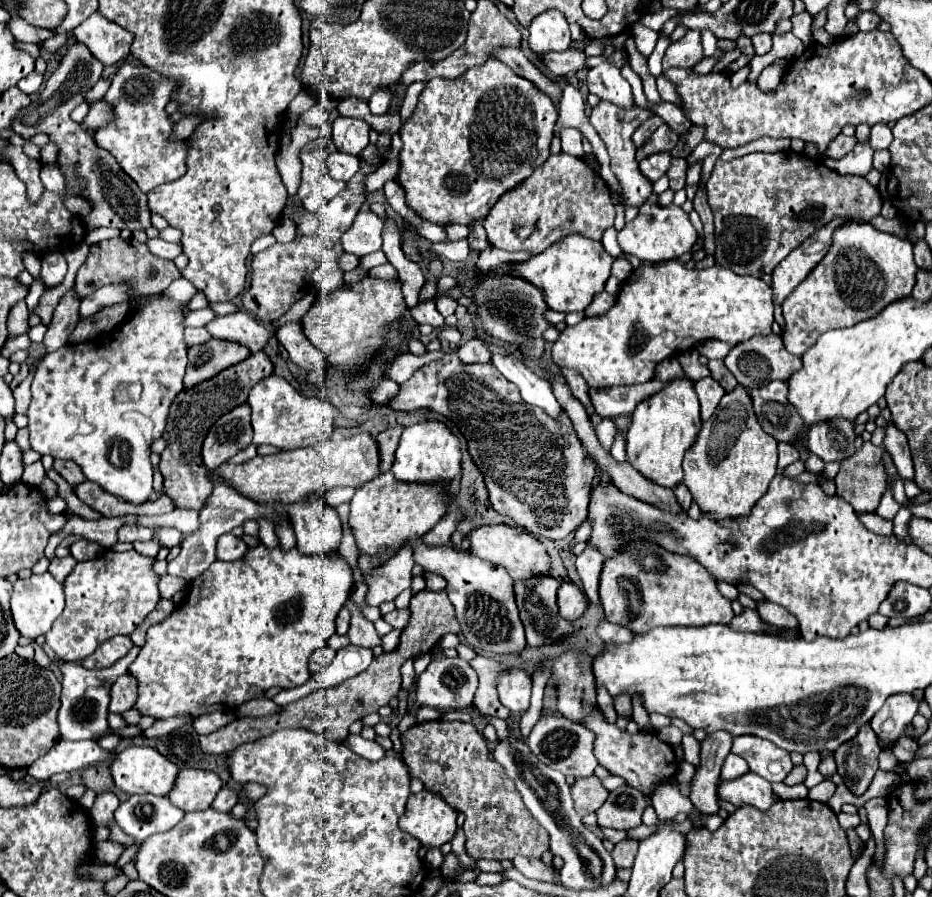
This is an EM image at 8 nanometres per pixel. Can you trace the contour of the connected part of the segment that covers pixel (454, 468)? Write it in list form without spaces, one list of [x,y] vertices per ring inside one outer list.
[[[427,420],[427,422],[407,426],[401,434],[391,470],[397,480],[405,480],[405,482],[453,480],[461,472],[461,442],[439,420]]]

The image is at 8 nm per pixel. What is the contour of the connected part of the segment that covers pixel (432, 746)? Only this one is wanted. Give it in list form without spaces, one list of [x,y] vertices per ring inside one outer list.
[[[421,722],[411,726],[401,734],[403,742],[403,762],[407,764],[413,778],[419,778],[427,790],[443,794],[455,810],[465,812],[465,852],[477,858],[491,860],[511,860],[513,856],[541,858],[549,850],[549,834],[533,822],[529,810],[521,802],[513,780],[501,770],[501,764],[489,758],[485,738],[477,732],[473,724],[467,722]]]

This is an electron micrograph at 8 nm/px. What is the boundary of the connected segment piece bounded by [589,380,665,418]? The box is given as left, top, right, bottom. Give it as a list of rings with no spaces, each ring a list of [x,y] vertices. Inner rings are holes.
[[[649,380],[635,386],[617,386],[617,388],[589,388],[591,402],[601,418],[613,418],[621,414],[631,414],[643,398],[661,390],[665,382]]]

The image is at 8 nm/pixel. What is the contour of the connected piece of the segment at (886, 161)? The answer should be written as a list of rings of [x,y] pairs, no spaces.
[[[888,149],[875,151],[873,155],[873,168],[883,172],[889,168],[891,154]]]

